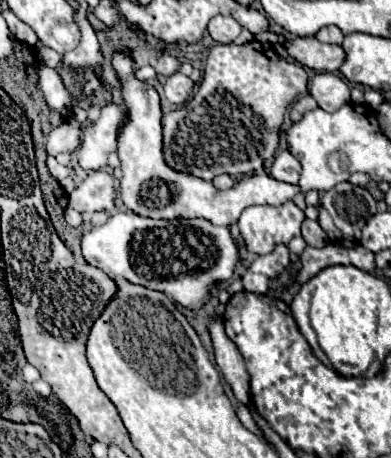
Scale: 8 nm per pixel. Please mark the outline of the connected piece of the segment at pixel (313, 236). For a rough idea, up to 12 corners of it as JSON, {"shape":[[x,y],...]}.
{"shape":[[304,218],[302,238],[320,248],[328,242],[316,220]]}

